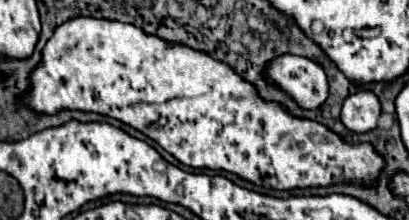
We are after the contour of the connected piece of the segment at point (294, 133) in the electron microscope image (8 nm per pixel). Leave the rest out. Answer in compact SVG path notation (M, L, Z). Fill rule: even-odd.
M76 17L70 19L66 23L62 23L60 27L56 27L52 39L46 43L46 49L42 53L42 63L32 71L30 75L32 81L32 89L26 93L26 103L40 113L58 113L62 109L78 109L78 111L94 111L94 113L102 113L108 117L114 117L138 131L142 131L146 137L154 139L160 147L164 147L168 153L172 153L180 163L188 165L188 167L212 167L214 171L230 171L254 185L270 185L274 189L286 191L286 189L304 189L304 187L328 187L328 185L336 185L342 181L352 181L352 183L364 183L364 185L376 185L376 177L380 173L380 169L384 167L384 159L372 149L370 143L346 143L342 141L336 133L332 133L328 127L316 123L316 121L308 121L308 119L296 119L292 115L286 113L286 109L282 109L278 103L274 101L262 101L256 95L256 89L246 83L240 75L236 75L228 65L212 59L206 53L194 51L190 47L184 45L172 45L166 43L158 37L150 37L146 33L142 33L142 29L134 27L134 25L126 25L126 23L118 23L118 21L106 21L106 19L92 19L92 17ZM158 117L166 117L164 125L158 125Z

